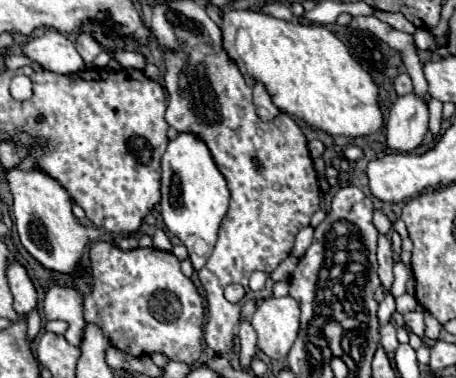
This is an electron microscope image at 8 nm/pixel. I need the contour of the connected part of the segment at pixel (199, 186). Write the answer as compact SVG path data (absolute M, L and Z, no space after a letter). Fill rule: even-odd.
M180 133L174 141L168 143L168 149L162 157L162 201L160 213L172 235L176 235L188 249L190 261L196 271L200 271L218 237L218 227L222 217L228 211L230 191L226 179L220 175L218 167L212 163L212 155L196 135Z

